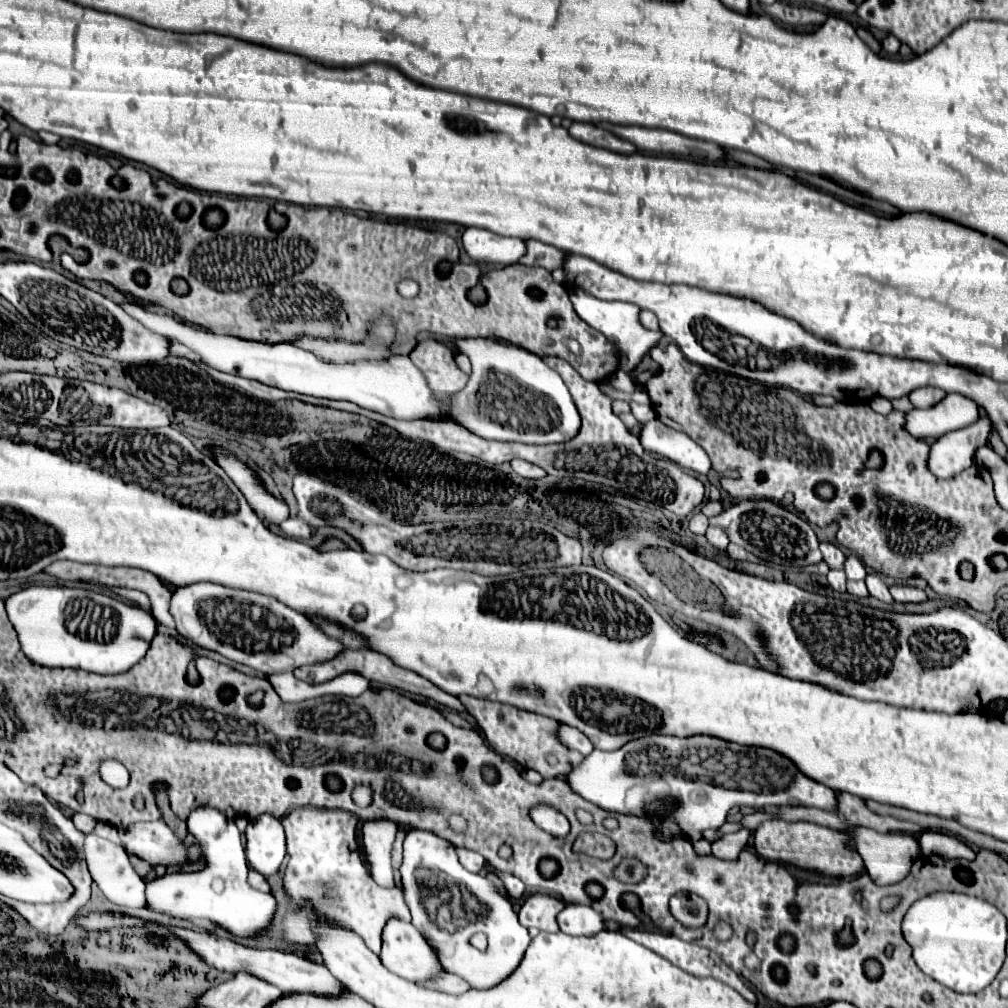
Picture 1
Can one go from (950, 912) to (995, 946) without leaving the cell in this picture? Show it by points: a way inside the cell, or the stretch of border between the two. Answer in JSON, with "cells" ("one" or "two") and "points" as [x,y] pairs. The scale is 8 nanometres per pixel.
{"cells":"one","points":[[969,934]]}

